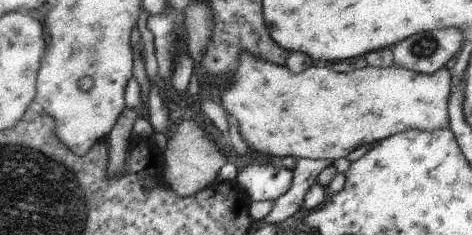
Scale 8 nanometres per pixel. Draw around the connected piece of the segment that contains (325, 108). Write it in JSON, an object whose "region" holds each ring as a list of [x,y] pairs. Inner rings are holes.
{"region":[[[240,52],[238,68],[232,82],[220,90],[220,104],[226,110],[228,118],[234,118],[238,134],[248,144],[249,150],[270,156],[284,158],[294,156],[324,161],[345,161],[354,148],[362,144],[384,140],[396,132],[414,128],[414,130],[433,131],[449,128],[450,98],[452,91],[452,74],[446,66],[434,74],[410,72],[404,68],[372,68],[338,74],[328,66],[310,66],[308,70],[294,74],[288,68],[272,62],[262,62],[248,52]]]}

